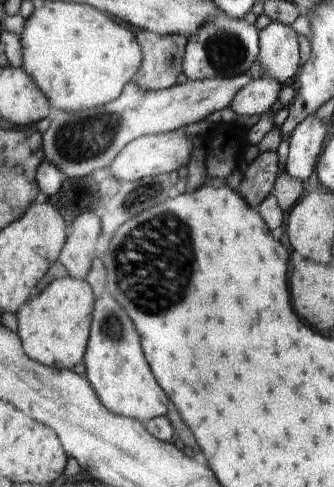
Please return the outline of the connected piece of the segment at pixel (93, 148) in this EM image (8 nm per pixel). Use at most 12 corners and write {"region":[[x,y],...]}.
{"region":[[254,78],[128,82],[102,107],[53,110],[45,160],[68,176],[132,140],[200,122]]}

